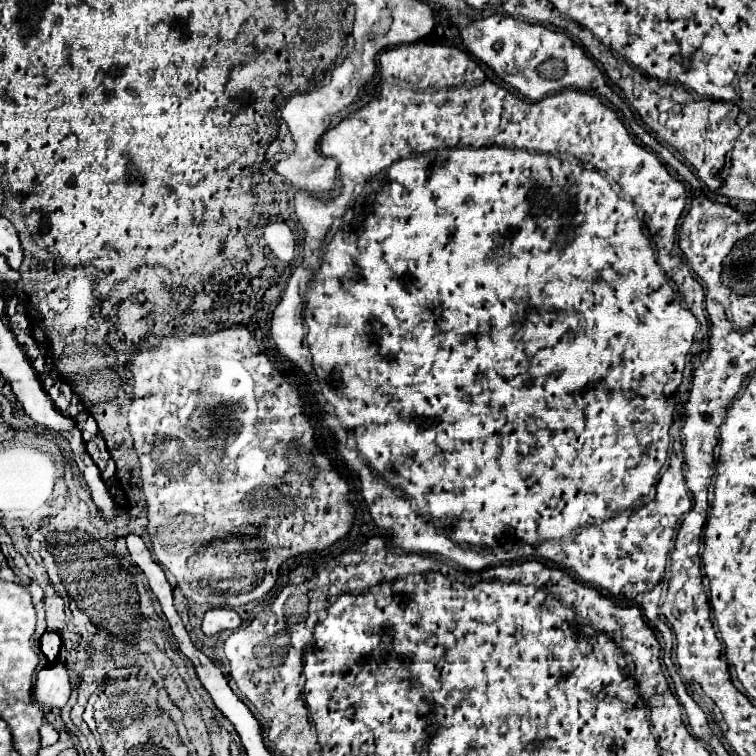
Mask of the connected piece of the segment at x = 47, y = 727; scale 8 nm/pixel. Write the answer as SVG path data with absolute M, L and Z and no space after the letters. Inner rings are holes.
M44 721L44 725L40 727L40 739L42 739L42 747L54 745L58 741L58 731L48 721Z

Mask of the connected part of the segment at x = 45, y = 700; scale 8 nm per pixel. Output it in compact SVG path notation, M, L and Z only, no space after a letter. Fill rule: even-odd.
M56 663L52 667L44 667L36 673L34 697L38 703L48 707L64 707L70 699L70 679L64 663Z

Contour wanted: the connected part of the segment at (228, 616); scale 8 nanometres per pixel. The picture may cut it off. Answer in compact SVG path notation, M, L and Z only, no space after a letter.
M210 609L202 621L202 633L208 637L236 627L240 627L240 617L234 609Z

